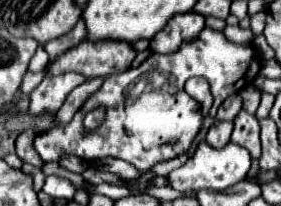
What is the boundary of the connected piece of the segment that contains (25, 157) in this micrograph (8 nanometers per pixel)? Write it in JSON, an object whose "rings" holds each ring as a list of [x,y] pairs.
{"rings":[[[24,130],[24,132],[18,136],[18,140],[16,140],[16,154],[22,158],[22,162],[42,168],[42,166],[44,166],[44,160],[40,158],[40,154],[38,154],[36,148],[34,148],[34,138],[36,138],[36,136],[38,136],[38,134],[36,134],[34,130]]]}

